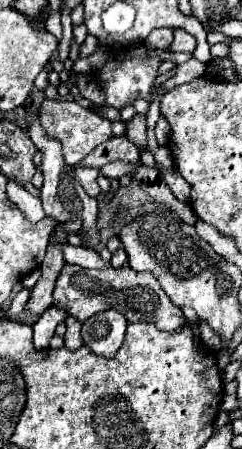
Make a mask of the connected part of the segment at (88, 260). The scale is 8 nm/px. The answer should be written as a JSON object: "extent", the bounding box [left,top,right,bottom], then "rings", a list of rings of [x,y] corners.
{"extent":[64,246,112,268],"rings":[[[64,246],[64,258],[68,264],[76,264],[80,268],[112,268],[112,262],[104,262],[96,250],[84,246]]]}

